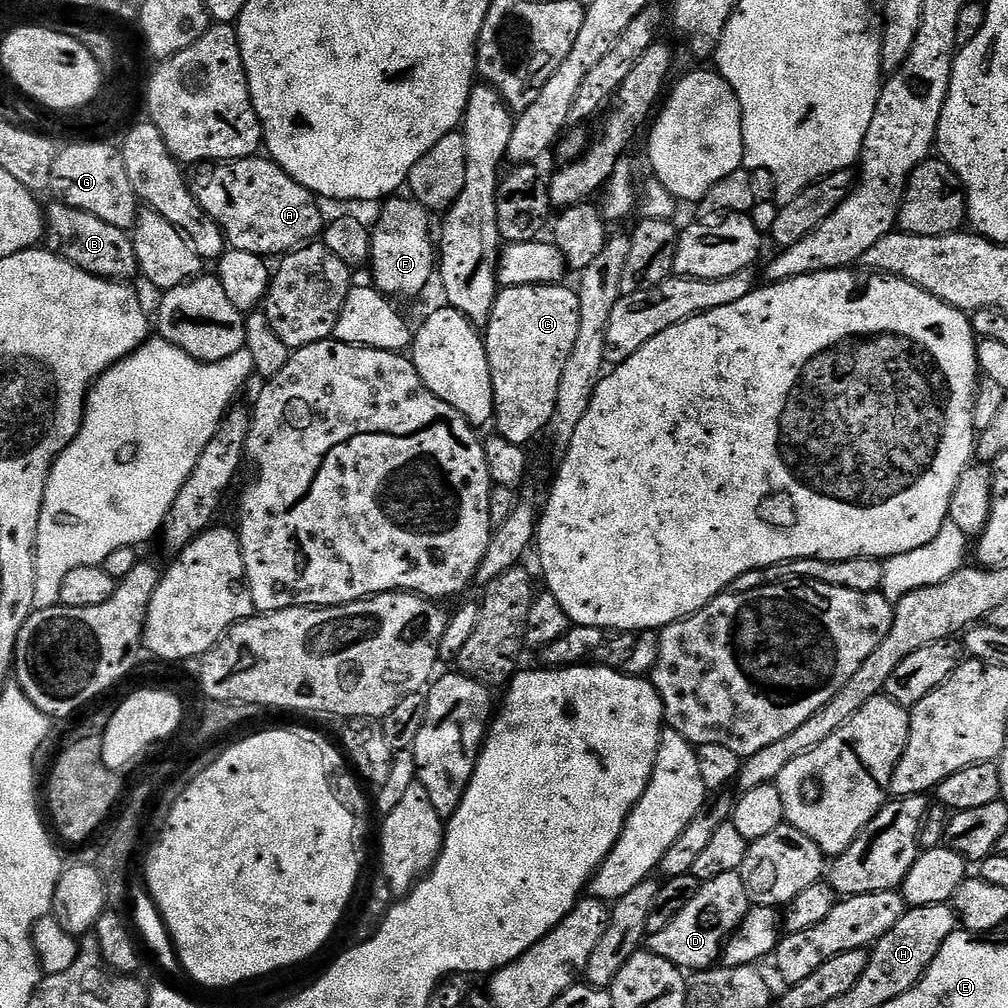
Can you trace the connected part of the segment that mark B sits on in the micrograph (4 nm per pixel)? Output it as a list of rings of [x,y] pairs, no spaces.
[[[63,202],[55,203],[46,208],[46,244],[51,251],[104,280],[132,282],[137,279],[138,254],[134,254],[134,242],[125,229],[110,226],[110,222],[102,222],[102,218],[86,214],[86,210],[72,208]]]

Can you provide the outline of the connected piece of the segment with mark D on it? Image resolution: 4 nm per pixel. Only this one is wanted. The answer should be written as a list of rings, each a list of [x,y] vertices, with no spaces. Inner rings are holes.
[[[740,873],[718,874],[718,878],[701,883],[698,894],[694,894],[686,910],[682,910],[682,914],[678,914],[678,918],[662,930],[662,934],[647,937],[647,951],[658,954],[658,958],[666,958],[666,962],[674,962],[674,966],[689,973],[703,972],[721,959],[728,937],[740,925],[749,907],[750,901]]]

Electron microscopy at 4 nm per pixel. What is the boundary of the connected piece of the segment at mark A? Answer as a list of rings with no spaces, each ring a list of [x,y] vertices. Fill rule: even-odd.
[[[257,154],[245,160],[217,163],[201,180],[193,179],[194,198],[224,231],[224,238],[235,251],[265,258],[283,257],[295,248],[311,244],[323,233],[326,216],[320,213],[317,197],[306,186],[294,182],[282,166]]]

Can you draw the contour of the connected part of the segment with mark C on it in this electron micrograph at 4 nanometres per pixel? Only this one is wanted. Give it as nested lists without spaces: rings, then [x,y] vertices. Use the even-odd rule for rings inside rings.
[[[539,284],[500,288],[497,291],[492,313],[488,316],[484,348],[488,352],[494,386],[494,428],[499,436],[506,438],[506,442],[528,446],[539,432],[541,435],[547,429],[554,418],[562,369],[566,367],[566,358],[570,358],[570,350],[574,350],[574,341],[577,339],[578,298],[571,287],[568,289],[564,284]]]

